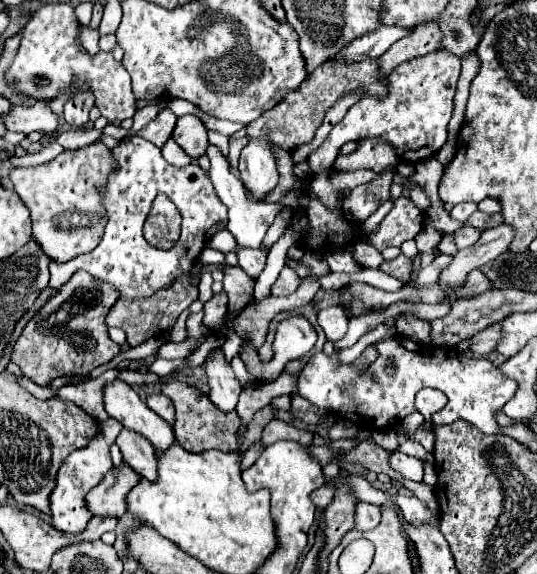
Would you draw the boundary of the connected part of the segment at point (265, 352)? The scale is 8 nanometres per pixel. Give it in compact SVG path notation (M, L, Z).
M279 313L279 315L277 315L275 319L272 319L271 323L269 323L266 340L263 345L261 345L261 349L259 349L259 357L261 357L261 361L270 361L272 358L272 343L279 319L285 319L285 313Z

